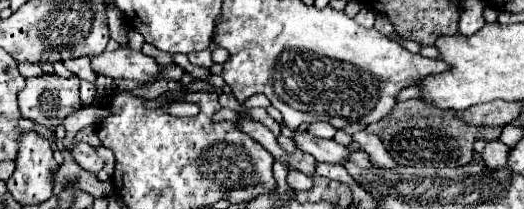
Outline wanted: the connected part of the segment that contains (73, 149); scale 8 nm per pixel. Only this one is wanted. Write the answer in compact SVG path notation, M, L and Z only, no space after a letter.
M72 142L66 146L76 164L80 164L88 172L98 172L102 168L102 160L96 156L96 150L86 142Z

